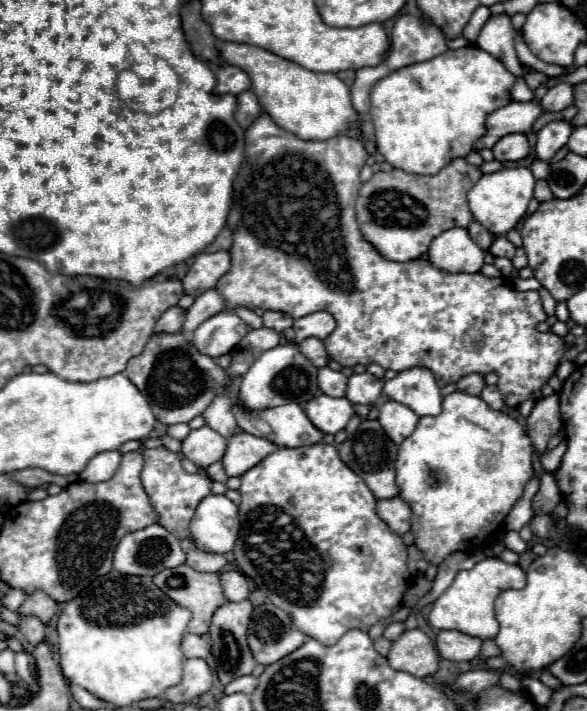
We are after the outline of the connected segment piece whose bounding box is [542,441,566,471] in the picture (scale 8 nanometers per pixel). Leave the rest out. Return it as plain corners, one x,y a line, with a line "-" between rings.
564,441
558,447
554,447
550,451
544,451
542,453
542,465
544,465
544,469
546,471
554,471
560,465
560,459
562,459
564,451
566,451
566,443

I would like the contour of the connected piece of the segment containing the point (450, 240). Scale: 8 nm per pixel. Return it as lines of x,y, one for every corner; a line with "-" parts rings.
452,227
432,241
428,259
448,273
476,273
484,265
484,251
464,227

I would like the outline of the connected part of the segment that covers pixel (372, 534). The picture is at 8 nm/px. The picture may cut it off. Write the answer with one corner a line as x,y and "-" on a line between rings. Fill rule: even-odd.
316,443
316,445
308,445
308,447
280,447
278,451
274,451
272,455
268,455
266,459
262,459
256,467
248,469
242,475
242,485
240,485
240,495
242,495
242,503
240,503
240,521
242,521
242,529
240,529
240,537
236,541
234,547
234,555
236,555
236,563
242,569
242,573
246,577
250,577
258,589
262,589
268,599
280,607
282,611
286,611
292,617
294,627
298,627
300,631
304,631
306,635
314,637
316,641
324,643
324,645
334,645
346,631
350,629
360,629
360,631
370,631
370,627
380,621
386,619
390,615
394,615
400,607
402,607
402,597
406,593
406,589
412,583
412,575
408,571
408,551
406,545
402,541
400,535
396,535
376,513
376,497
374,493
368,489
368,485
360,479
360,475
356,475
348,465
342,463
338,449
334,445
326,445
326,443

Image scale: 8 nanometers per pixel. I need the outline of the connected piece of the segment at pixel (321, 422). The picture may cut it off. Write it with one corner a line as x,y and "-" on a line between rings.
318,395
308,401
306,415
316,429
320,429
322,433
336,435
348,425
350,417
356,415
356,409
346,397
336,399
328,395

